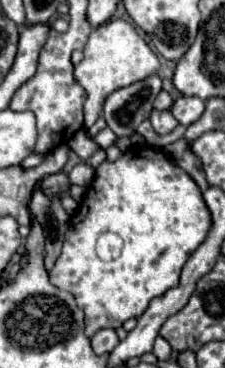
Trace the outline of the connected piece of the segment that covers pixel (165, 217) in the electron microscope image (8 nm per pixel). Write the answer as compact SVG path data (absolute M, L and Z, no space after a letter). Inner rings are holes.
M131 148L119 160L105 160L95 170L95 178L89 184L85 198L69 220L63 252L57 258L53 270L49 272L49 280L57 288L63 288L65 292L73 294L75 302L85 312L85 336L93 338L95 332L103 328L119 328L125 320L139 318L147 310L151 298L163 296L169 288L179 284L181 268L195 252L195 248L203 242L209 232L209 226L209 210L191 176L175 162L167 160L161 148ZM107 232L113 232L123 240L121 252L111 260L103 260L97 254L97 240Z

